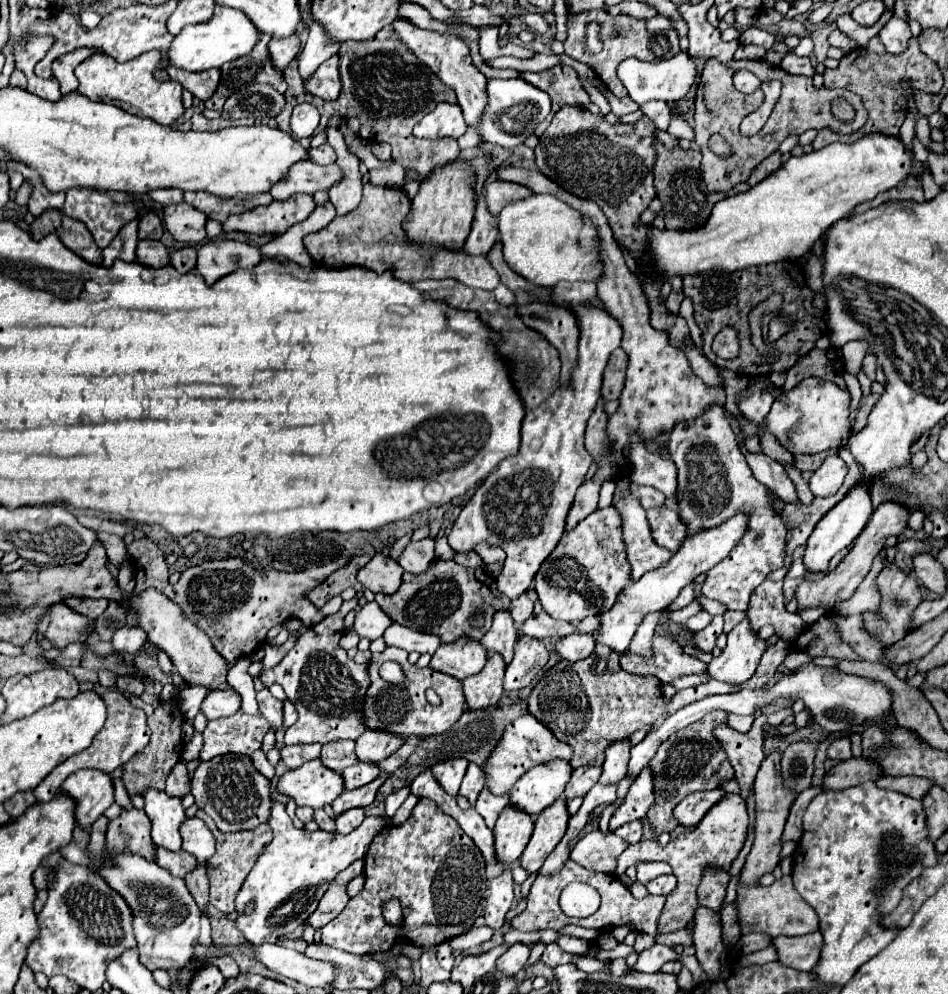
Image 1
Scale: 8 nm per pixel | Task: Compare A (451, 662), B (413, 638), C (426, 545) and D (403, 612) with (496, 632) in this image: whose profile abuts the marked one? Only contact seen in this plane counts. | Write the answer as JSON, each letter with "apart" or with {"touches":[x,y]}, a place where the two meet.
{"A":{"touches":[484,646]},"B":"apart","C":"apart","D":{"touches":[499,610]}}

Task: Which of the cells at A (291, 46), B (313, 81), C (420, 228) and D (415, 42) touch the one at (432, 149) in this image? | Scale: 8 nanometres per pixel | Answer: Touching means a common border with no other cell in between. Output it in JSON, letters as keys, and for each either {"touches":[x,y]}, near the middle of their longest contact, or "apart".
{"A":{"touches":[289,63]},"B":{"touches":[339,78]},"C":{"touches":[440,164]},"D":{"touches":[418,58]}}

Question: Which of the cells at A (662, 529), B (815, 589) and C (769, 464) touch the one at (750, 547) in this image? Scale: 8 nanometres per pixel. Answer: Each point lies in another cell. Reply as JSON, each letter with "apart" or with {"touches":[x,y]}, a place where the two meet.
{"A":{"touches":[684,523]},"B":"apart","C":{"touches":[757,479]}}

